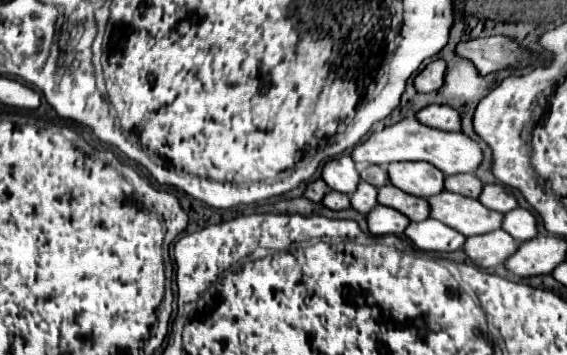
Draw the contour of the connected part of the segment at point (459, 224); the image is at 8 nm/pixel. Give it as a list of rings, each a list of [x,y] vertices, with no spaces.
[[[442,190],[438,196],[426,198],[430,204],[430,216],[442,224],[458,230],[464,236],[478,236],[498,230],[502,214],[484,208],[478,200],[462,194],[450,194]]]

